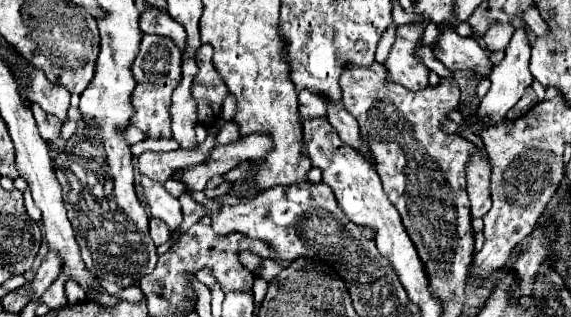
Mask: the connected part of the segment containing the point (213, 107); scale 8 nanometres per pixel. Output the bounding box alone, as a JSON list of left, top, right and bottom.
[192,44,228,126]

